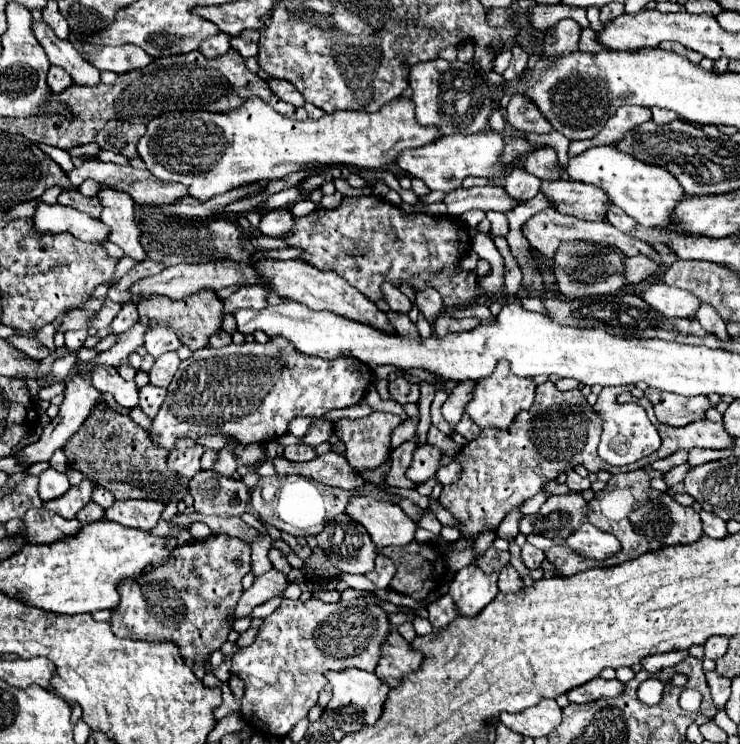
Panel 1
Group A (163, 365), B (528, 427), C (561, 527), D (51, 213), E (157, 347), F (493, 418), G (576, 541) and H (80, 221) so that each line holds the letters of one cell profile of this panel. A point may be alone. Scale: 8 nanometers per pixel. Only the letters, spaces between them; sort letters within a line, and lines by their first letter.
A
B
C
D H
E
F
G

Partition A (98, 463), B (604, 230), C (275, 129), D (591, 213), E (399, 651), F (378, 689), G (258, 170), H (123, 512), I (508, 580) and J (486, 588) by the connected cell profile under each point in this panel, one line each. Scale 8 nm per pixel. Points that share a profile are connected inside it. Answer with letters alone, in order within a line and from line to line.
A
B
C G
D
E
F
H
I
J

